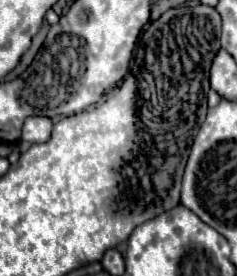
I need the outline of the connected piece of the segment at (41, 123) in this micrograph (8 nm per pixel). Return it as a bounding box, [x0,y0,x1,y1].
[22,116,52,142]

